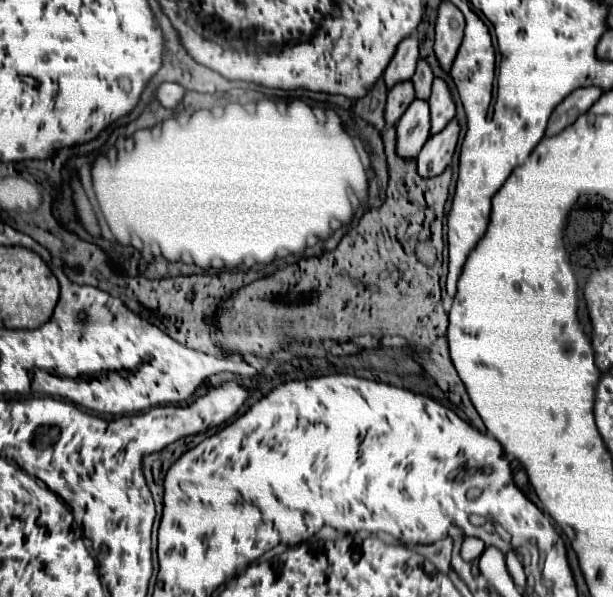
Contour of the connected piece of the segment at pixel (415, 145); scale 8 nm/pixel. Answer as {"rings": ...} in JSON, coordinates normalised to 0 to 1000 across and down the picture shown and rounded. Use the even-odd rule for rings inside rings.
{"rings":[[[672,169],[646,209],[646,256],[656,266],[679,266],[701,229],[701,189],[695,169]]]}

